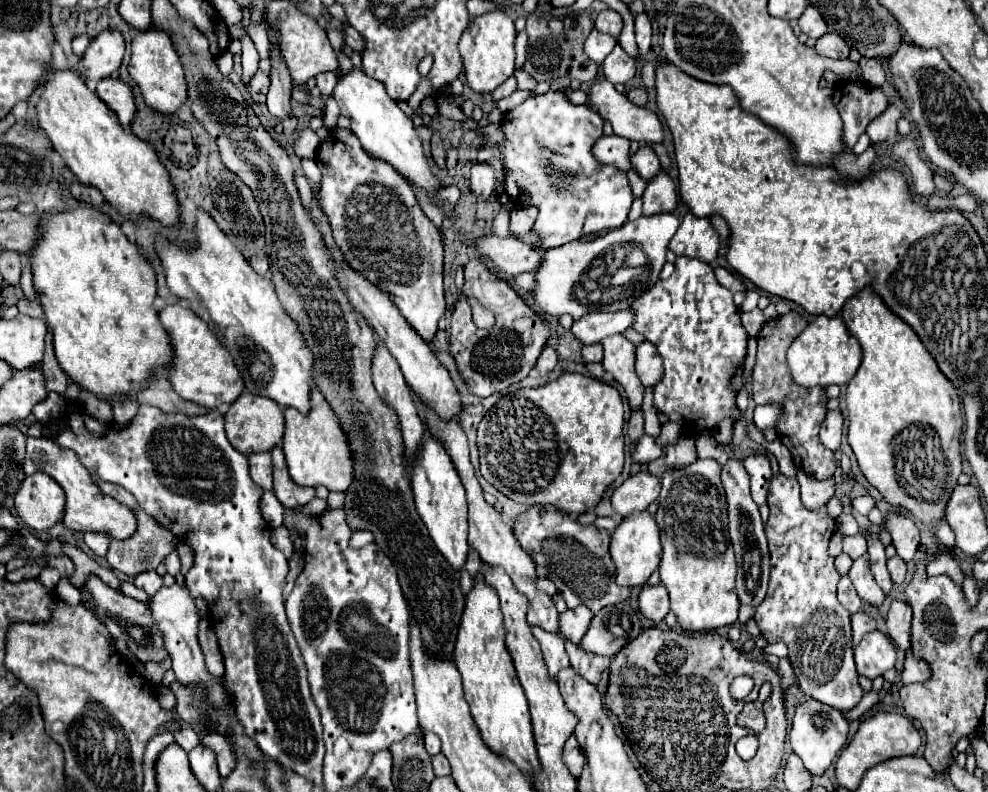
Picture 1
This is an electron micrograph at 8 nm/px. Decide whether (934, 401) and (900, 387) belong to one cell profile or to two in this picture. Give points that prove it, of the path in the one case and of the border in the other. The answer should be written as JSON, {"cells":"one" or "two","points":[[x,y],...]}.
{"cells":"one","points":[[916,402]]}

